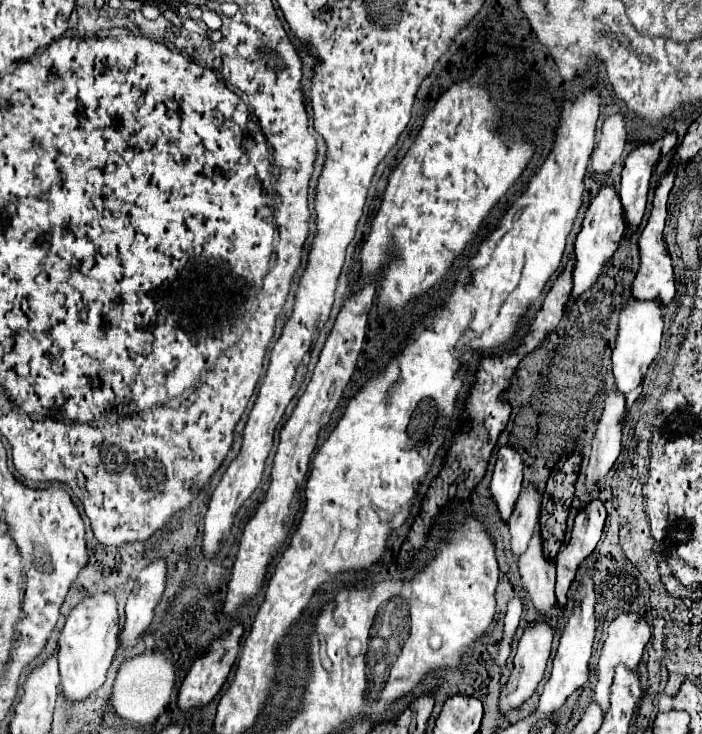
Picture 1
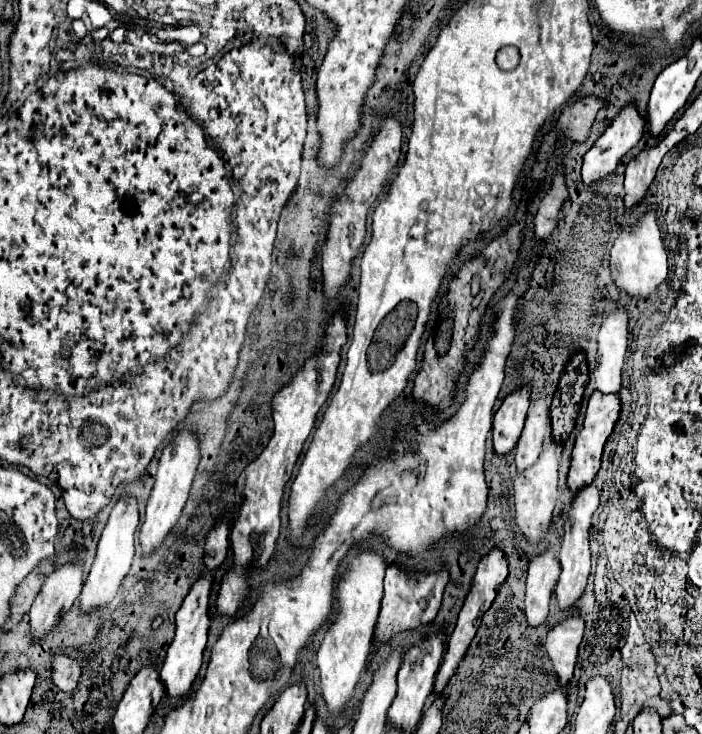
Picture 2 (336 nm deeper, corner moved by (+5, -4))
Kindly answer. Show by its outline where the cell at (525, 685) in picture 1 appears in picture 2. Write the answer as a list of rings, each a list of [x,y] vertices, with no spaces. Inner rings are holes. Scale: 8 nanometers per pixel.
[[[543,550],[529,560],[527,570],[527,596],[525,596],[525,616],[529,626],[539,626],[545,622],[549,612],[551,592],[561,574],[561,564],[551,550]]]

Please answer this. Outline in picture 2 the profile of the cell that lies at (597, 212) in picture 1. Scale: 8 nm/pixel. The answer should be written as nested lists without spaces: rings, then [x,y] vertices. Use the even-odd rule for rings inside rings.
[[[629,102],[609,122],[599,140],[583,158],[583,182],[607,178],[615,172],[623,154],[631,150],[645,132],[645,118],[639,114],[635,102]]]

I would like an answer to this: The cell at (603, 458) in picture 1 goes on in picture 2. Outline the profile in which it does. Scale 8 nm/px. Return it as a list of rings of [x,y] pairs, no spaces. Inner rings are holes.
[[[615,308],[599,328],[597,368],[593,374],[597,390],[605,394],[619,394],[621,388],[621,368],[627,352],[627,322],[627,310]]]

